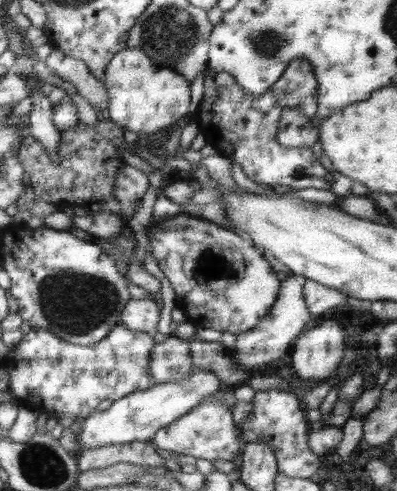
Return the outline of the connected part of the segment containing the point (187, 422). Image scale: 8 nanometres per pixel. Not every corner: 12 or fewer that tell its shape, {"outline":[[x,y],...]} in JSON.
{"outline":[[224,400],[200,404],[155,433],[153,445],[234,460],[239,438]]}

